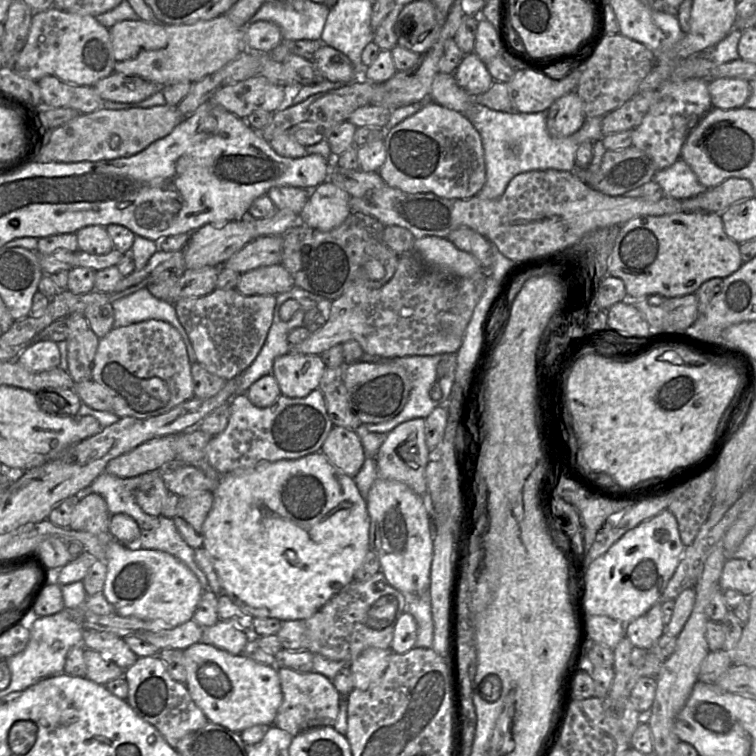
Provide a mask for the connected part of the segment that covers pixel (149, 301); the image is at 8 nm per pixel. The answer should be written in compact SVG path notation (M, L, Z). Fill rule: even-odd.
M145 287L128 296L114 300L111 305L114 311L113 328L128 326L147 320L167 322L176 328L181 335L186 345L191 365L196 362L192 344L177 317L176 309L172 302L155 298Z

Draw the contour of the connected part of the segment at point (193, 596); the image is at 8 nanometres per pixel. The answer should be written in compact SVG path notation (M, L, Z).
M112 540L107 546L105 563L107 573L101 593L119 616L162 621L171 626L193 618L204 588L196 575L174 556Z

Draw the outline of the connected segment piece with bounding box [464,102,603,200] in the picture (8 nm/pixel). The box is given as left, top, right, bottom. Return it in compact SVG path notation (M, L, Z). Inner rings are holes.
M475 102L464 115L479 132L485 160L485 183L476 196L483 199L497 199L502 196L510 180L517 174L554 169L573 171L575 153L585 141L597 141L603 137L602 117L585 118L583 125L575 133L565 137L549 134L546 127L546 112L520 113L492 110Z

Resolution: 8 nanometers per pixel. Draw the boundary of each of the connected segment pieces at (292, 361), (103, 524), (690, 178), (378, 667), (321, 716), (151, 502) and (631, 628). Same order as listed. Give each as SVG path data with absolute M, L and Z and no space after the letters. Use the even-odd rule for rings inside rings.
M287 353L274 360L272 375L282 395L304 398L319 389L325 364L318 355Z
M92 493L75 506L69 528L93 534L109 533L110 517L105 500Z
M681 158L671 166L657 171L653 180L660 185L664 196L675 199L691 198L708 190Z
M368 648L348 667L351 671L355 689L367 690L383 676L392 654L390 649Z
M279 668L278 675L283 694L273 725L293 737L312 728L334 726L339 714L341 694L325 676L316 673L299 673L289 668Z
M153 470L142 476L135 490L135 500L146 514L159 516L168 494L161 470Z
M656 603L645 614L627 623L625 633L634 647L649 649L657 643L665 629L661 605Z

